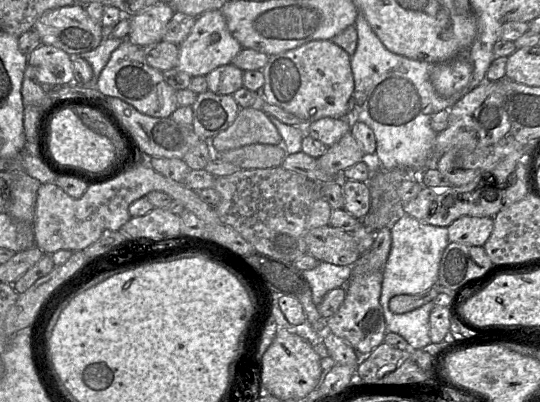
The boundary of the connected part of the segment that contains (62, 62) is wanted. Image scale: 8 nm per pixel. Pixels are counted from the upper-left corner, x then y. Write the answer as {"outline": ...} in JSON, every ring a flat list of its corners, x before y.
{"outline":[[42,44,28,55,40,84,66,85,74,80,73,57,62,49]]}

